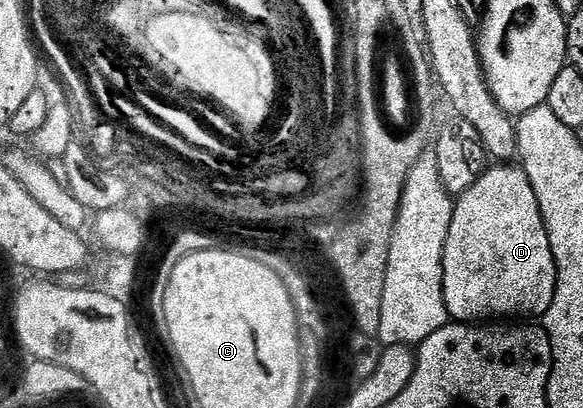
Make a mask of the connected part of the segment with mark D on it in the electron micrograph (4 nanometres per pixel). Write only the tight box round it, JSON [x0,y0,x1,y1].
[444,162,556,322]

